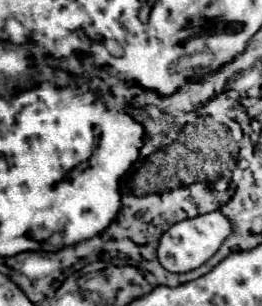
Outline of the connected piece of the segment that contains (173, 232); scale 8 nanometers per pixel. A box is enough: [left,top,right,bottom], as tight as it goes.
[159,211,231,273]

